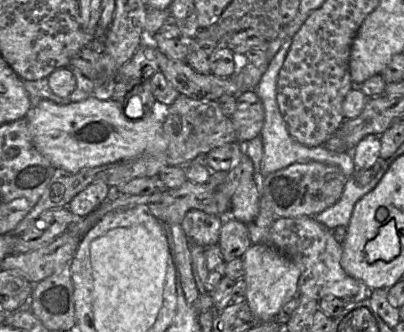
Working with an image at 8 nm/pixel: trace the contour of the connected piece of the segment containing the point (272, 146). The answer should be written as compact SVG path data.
M287 38L274 58L270 61L265 73L255 88L254 92L262 101L265 117L260 137L263 143L263 157L261 160L260 173L265 177L273 172L284 169L294 163L319 162L334 165L341 169L346 177L352 177L356 166L348 152L334 152L327 150L323 145L307 147L296 141L288 132L285 121L277 103L277 80L285 57L291 47L292 38Z

